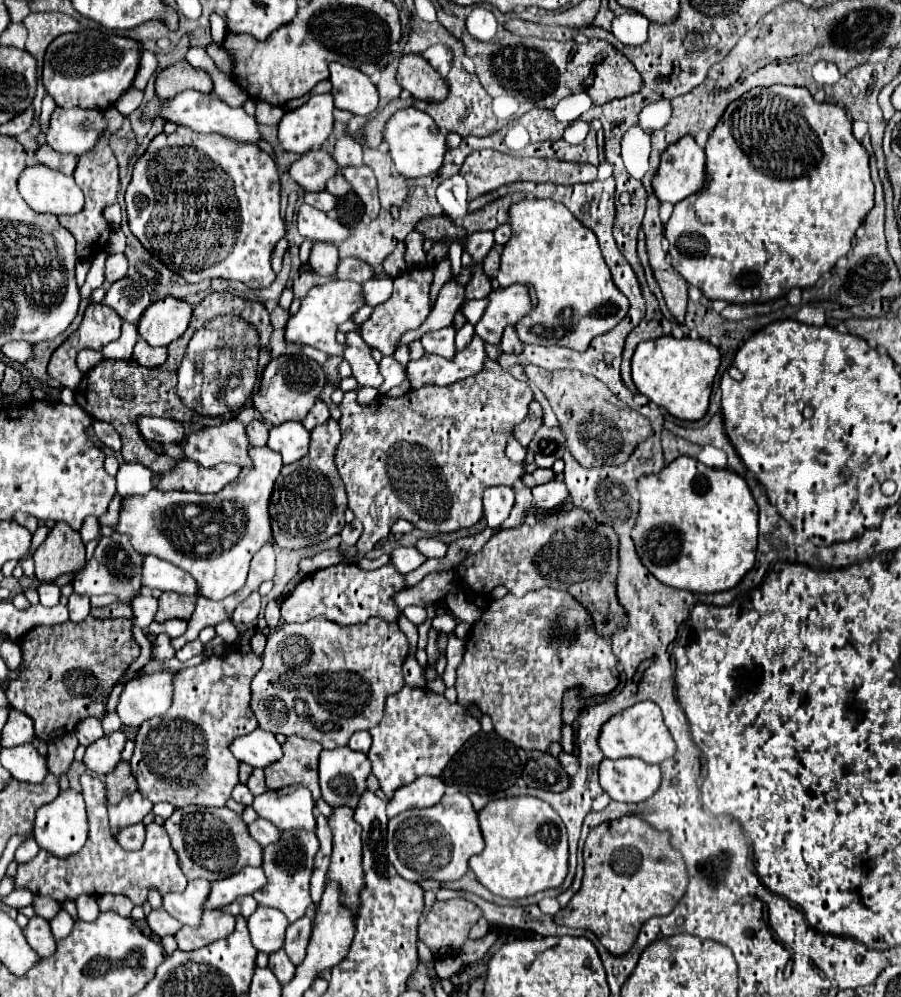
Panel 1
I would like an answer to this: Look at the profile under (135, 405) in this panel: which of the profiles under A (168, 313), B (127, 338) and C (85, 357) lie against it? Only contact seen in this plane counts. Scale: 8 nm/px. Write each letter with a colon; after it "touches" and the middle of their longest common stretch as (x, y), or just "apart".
A: touches (177, 339)
B: touches (118, 359)
C: touches (93, 366)

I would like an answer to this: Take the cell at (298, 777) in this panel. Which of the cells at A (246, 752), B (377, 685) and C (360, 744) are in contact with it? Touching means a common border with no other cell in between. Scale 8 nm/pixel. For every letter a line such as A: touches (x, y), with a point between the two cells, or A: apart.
A: touches (278, 760)
B: touches (308, 739)
C: apart

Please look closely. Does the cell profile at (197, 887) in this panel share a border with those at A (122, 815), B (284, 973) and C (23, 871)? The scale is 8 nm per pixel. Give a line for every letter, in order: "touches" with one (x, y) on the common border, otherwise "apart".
A: apart
B: apart
C: touches (177, 891)

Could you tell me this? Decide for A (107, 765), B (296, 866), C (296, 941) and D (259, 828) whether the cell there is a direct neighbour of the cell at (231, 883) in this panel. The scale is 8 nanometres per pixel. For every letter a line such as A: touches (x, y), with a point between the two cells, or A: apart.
A: apart
B: touches (266, 882)
C: apart
D: apart

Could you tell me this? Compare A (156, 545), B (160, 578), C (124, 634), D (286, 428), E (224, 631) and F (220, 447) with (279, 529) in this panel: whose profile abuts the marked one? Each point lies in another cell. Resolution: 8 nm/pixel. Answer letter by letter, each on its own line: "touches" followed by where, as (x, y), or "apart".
A: touches (269, 505)
B: apart
C: apart
D: touches (305, 455)
E: apart
F: apart

